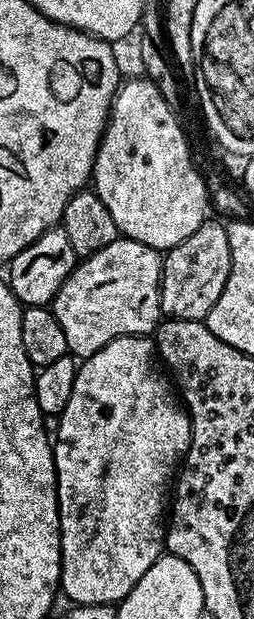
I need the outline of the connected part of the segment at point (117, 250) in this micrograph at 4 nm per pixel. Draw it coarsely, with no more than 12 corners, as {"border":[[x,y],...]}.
{"border":[[119,238],[52,305],[75,357],[164,316],[159,249]]}

